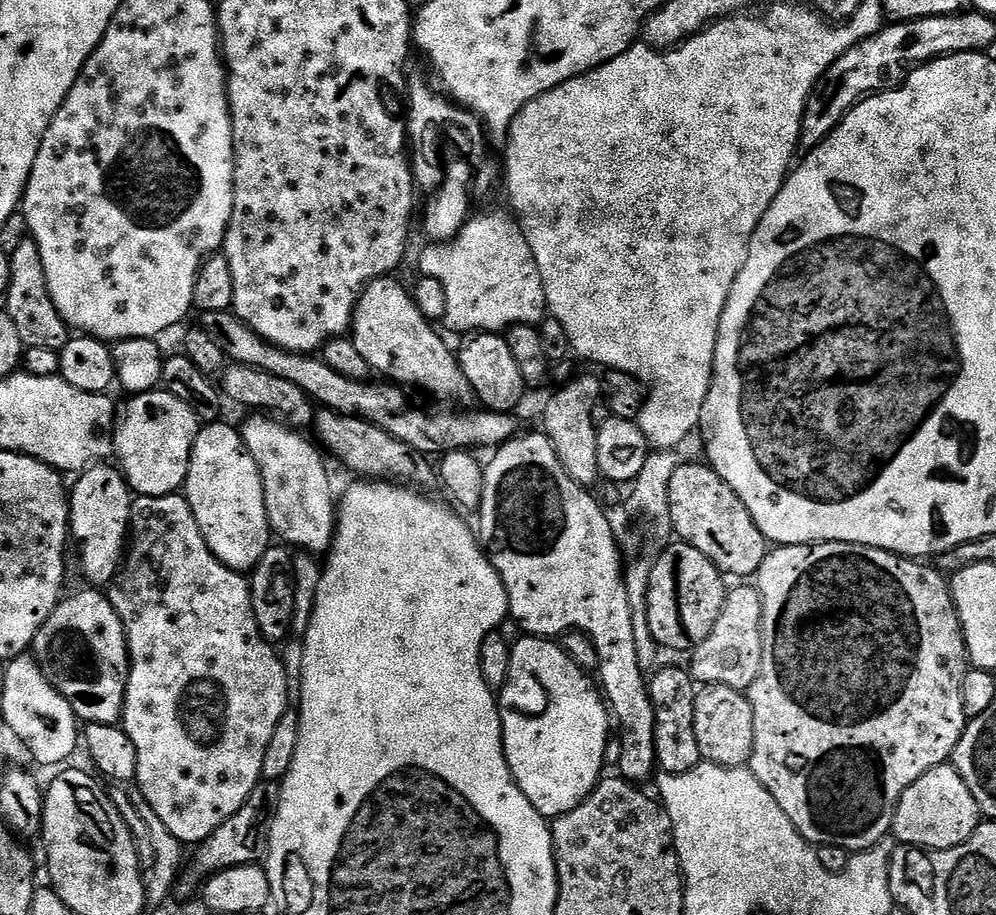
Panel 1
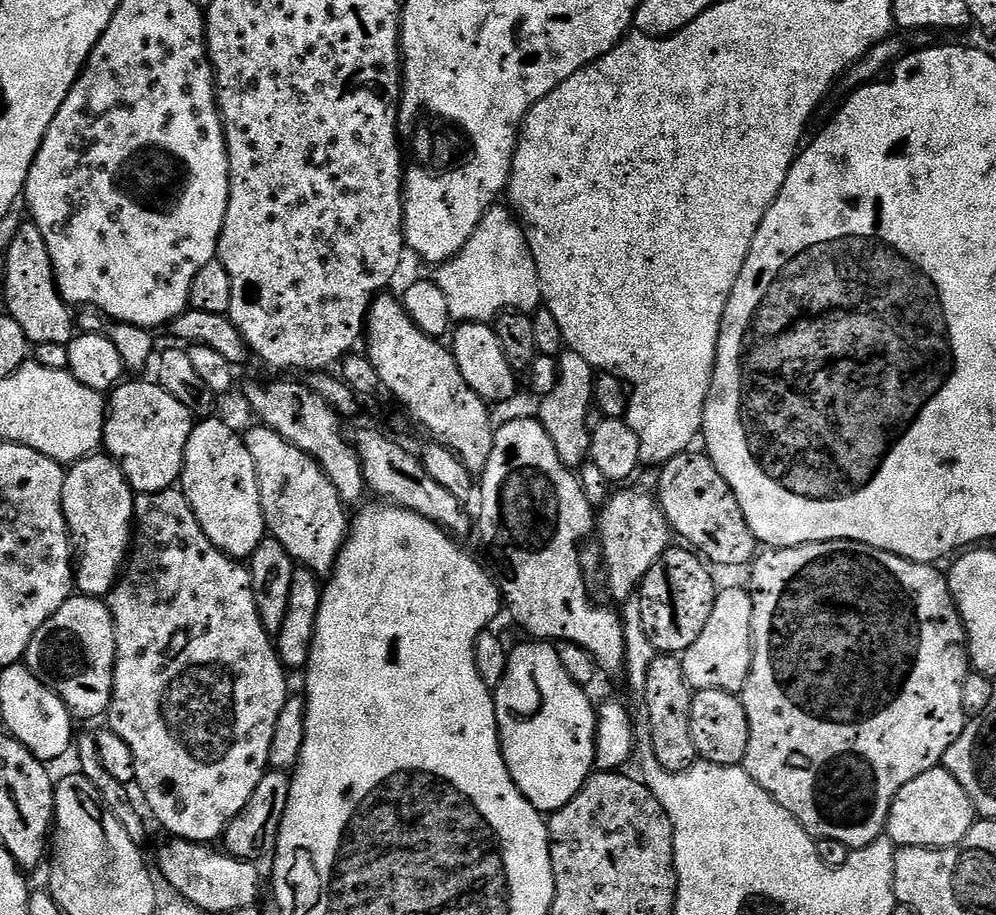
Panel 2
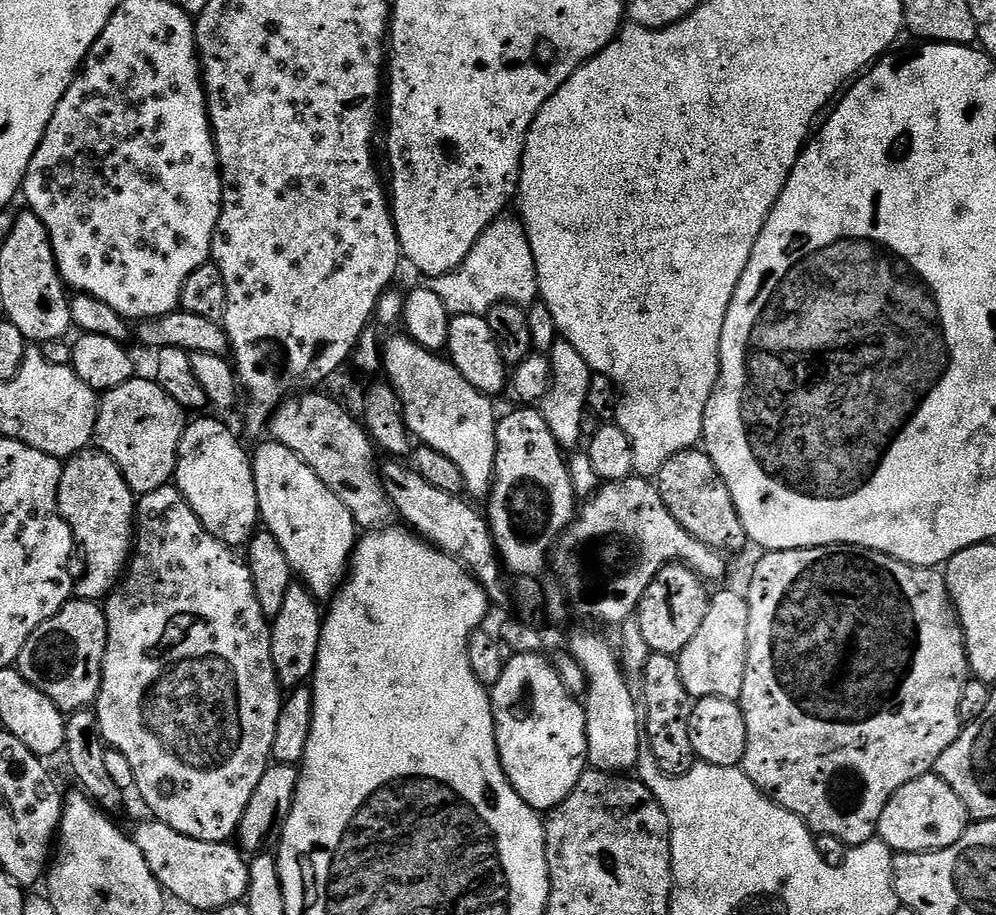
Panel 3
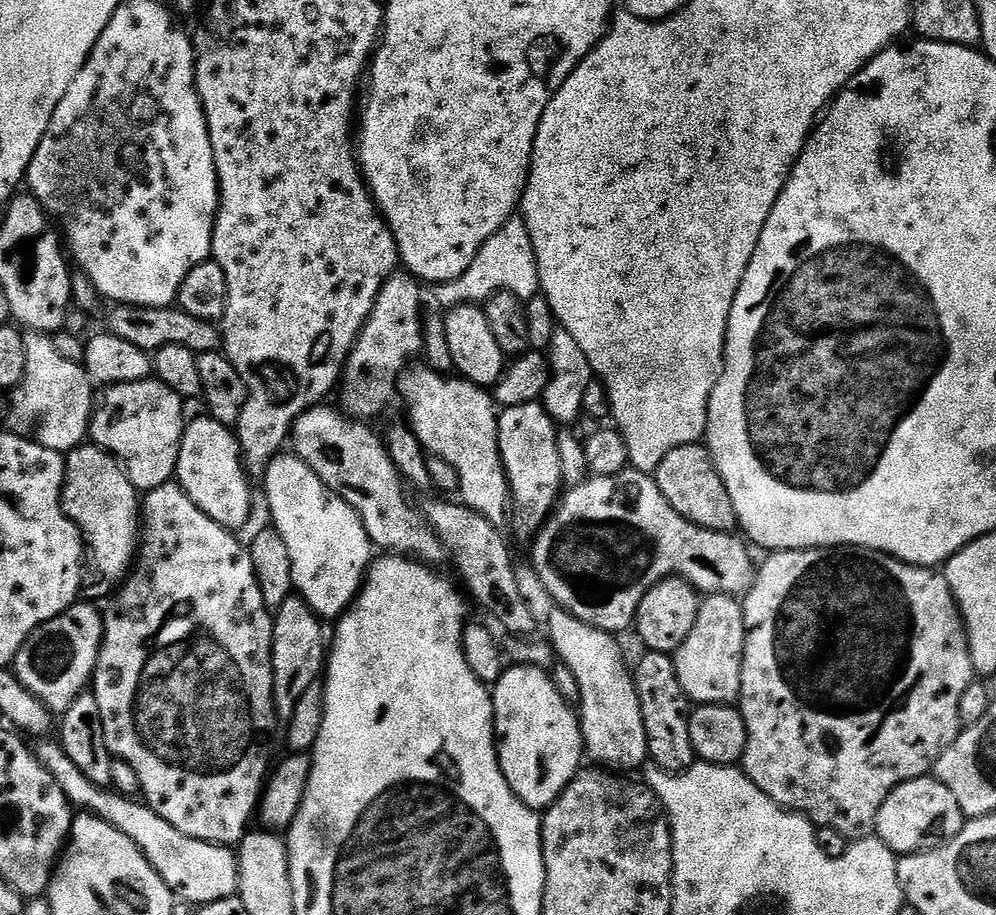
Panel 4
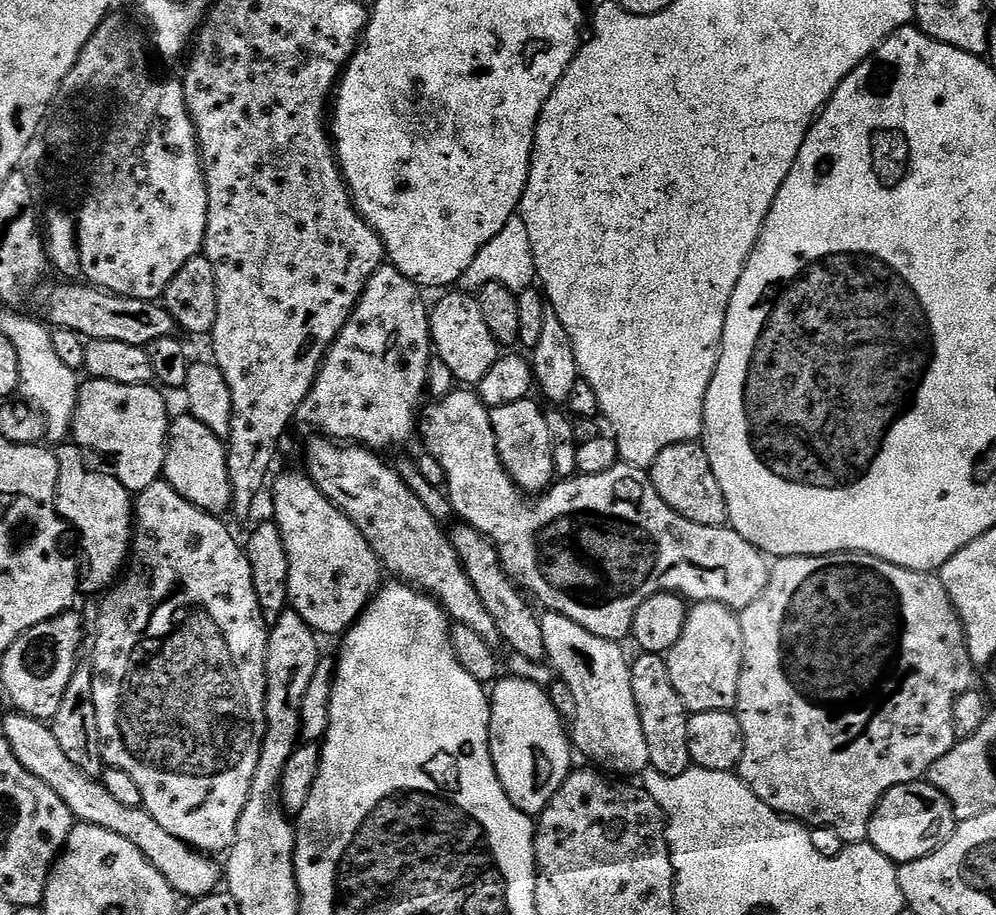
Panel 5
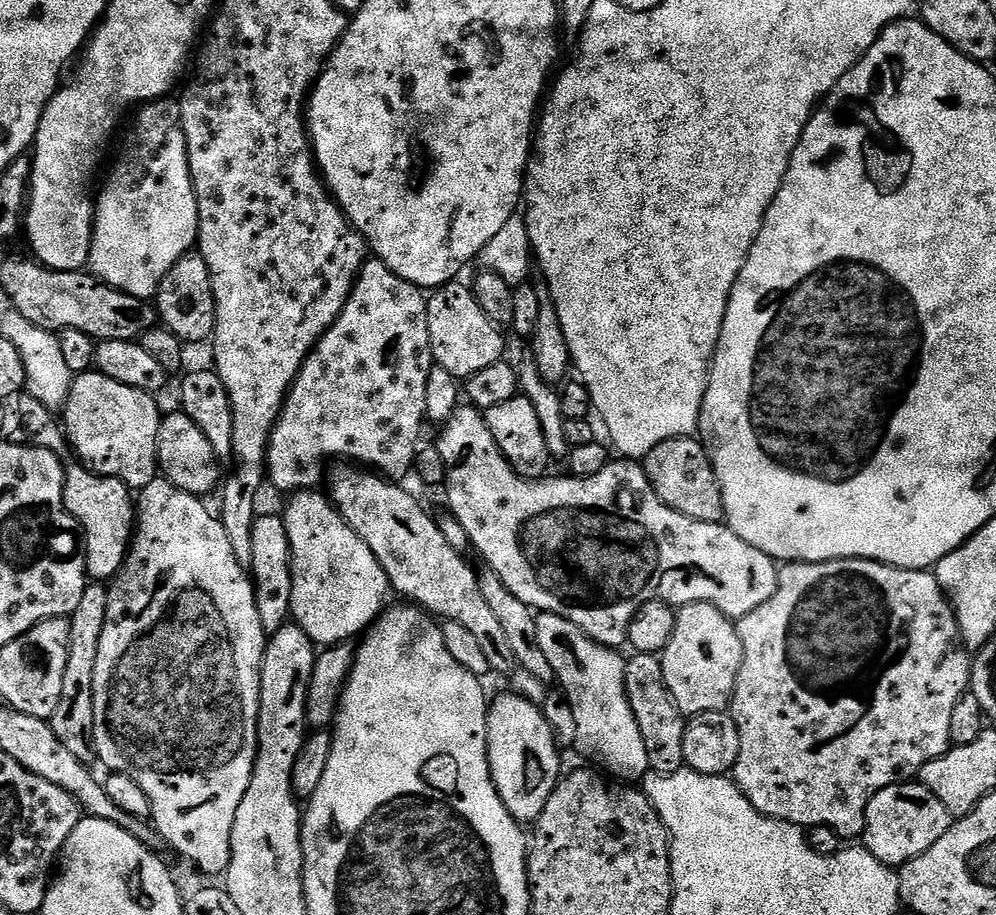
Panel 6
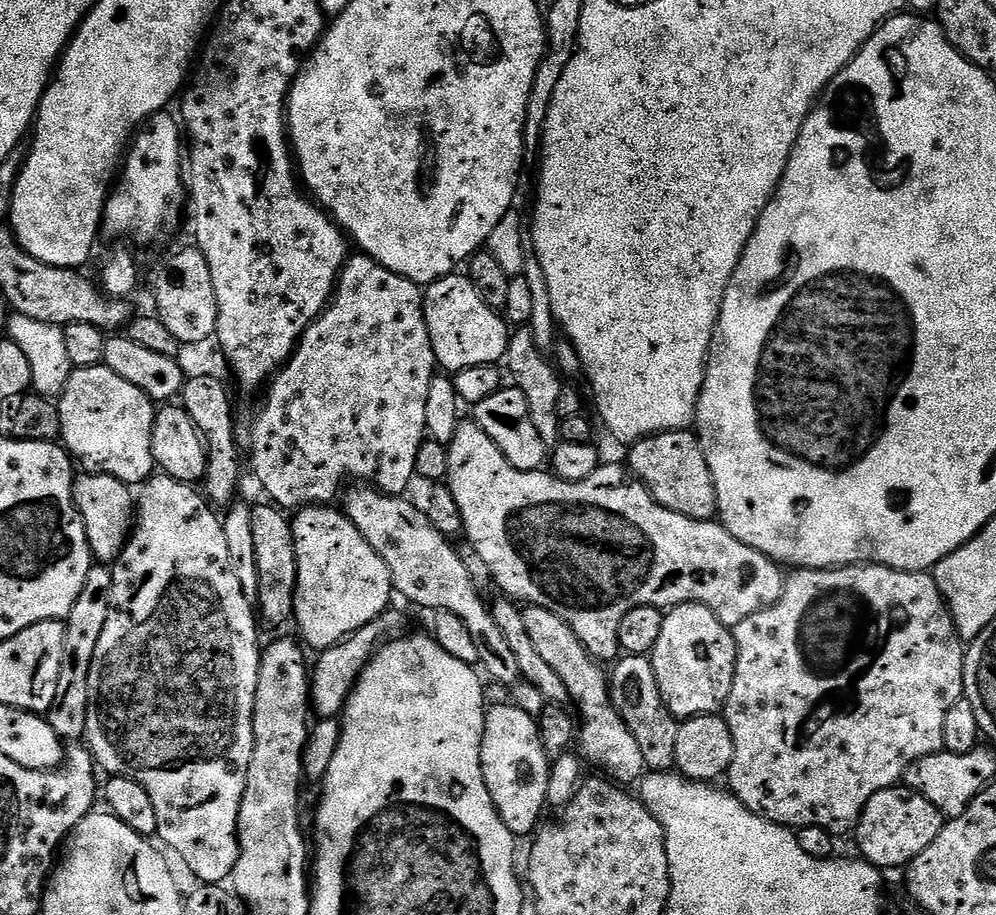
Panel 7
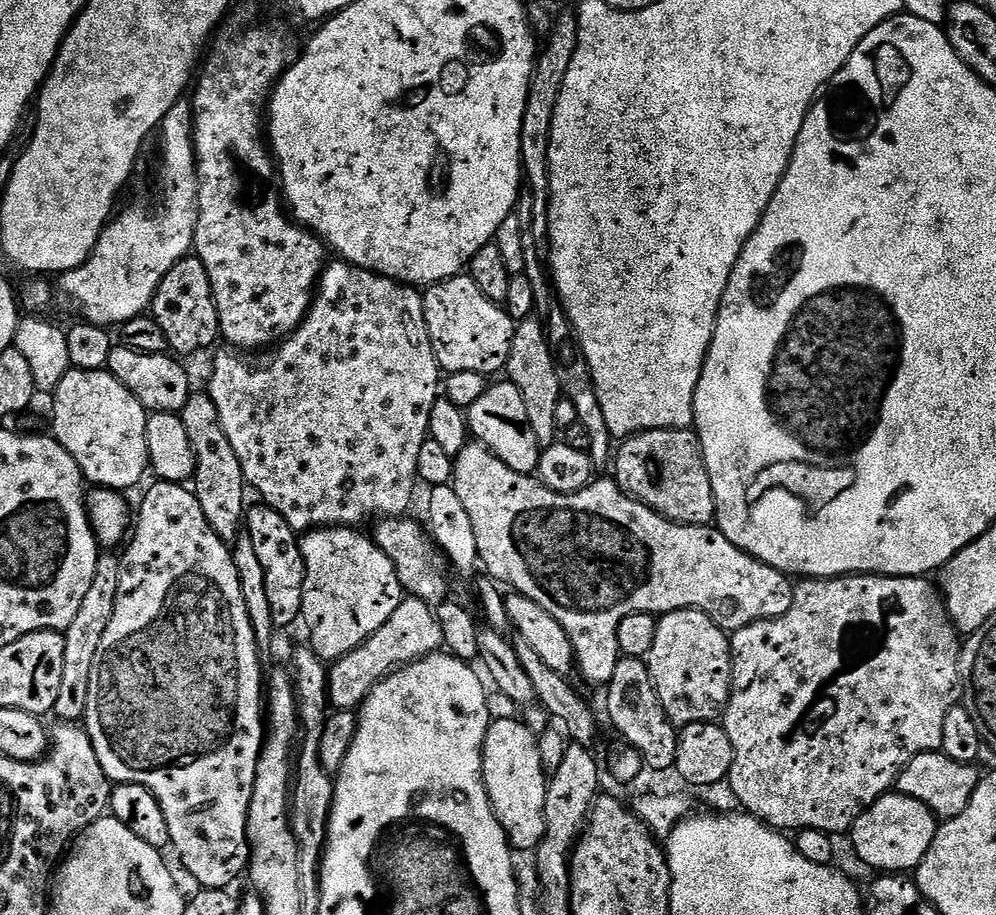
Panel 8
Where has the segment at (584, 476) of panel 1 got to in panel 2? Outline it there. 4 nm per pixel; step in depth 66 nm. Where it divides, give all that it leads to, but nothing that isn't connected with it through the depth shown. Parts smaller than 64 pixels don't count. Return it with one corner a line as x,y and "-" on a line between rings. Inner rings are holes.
568,350
559,357
560,373
556,379
554,390
546,394
540,401
538,419
540,425
550,434
550,442
554,442
554,450
558,450
558,458
567,468
579,469
589,459
592,451
592,432
586,430
586,414
594,401
592,398
592,382
594,370
582,354

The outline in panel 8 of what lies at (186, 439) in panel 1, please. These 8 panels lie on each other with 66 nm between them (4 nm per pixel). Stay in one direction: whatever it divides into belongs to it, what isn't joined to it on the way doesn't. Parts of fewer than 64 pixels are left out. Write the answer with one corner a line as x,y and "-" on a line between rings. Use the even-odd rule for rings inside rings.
69,368
51,393
51,435
78,462
85,481
96,488
127,490
149,471
146,422
149,411
107,370

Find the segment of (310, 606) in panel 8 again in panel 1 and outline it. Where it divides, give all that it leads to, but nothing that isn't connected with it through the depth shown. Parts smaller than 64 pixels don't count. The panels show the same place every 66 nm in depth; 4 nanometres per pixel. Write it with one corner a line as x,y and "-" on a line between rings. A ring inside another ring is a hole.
267,414
249,417
244,425
239,425
238,431
246,450
250,450
250,458
254,458
262,474
266,514
273,537
309,554
327,553
336,535
338,504
334,496
332,500
332,480
328,477
321,449
311,439
308,441
304,434

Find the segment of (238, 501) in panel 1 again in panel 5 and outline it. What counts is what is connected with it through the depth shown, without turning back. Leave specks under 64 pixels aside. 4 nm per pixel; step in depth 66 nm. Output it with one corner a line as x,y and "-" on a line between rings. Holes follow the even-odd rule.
183,414
171,421
168,429
168,453
164,463
163,479
186,502
198,506
203,512
211,512
213,516
223,517
232,506
232,487
228,473
228,449
225,441
210,430
210,426
202,426
198,418

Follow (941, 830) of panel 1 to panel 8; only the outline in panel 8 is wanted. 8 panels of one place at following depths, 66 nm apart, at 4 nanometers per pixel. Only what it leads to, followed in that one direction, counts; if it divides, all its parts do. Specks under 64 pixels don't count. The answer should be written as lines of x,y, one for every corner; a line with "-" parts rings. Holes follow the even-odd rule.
885,794
877,798
854,822
850,839
856,856
880,874
908,874
926,858
936,837
938,817
909,796

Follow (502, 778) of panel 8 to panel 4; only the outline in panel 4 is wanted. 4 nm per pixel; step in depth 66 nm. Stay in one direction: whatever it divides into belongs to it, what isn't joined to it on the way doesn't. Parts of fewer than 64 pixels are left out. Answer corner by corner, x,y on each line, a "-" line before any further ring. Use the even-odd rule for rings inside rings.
512,664
506,668
491,693
496,723
496,757
502,774
506,782
510,782
510,790
514,790
514,794
527,808
546,810
564,793
586,760
584,735
577,709
562,698
551,675
532,664

